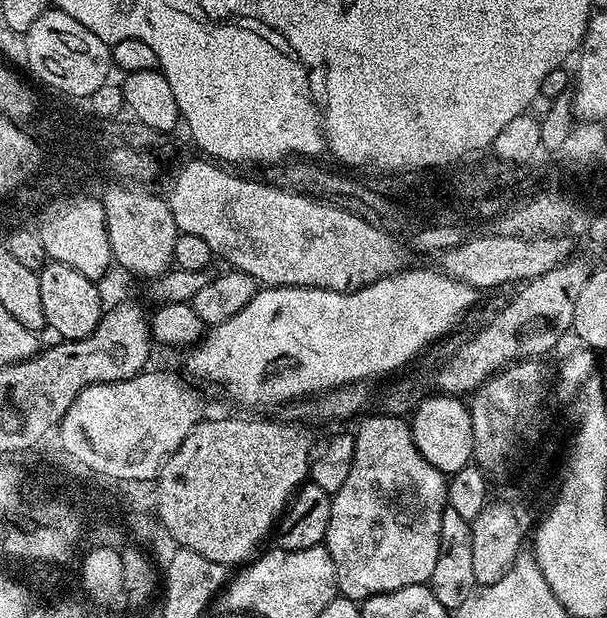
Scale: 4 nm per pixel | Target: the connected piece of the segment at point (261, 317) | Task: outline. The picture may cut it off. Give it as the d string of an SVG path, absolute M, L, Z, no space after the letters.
M411 266L405 271L398 271L395 275L384 277L375 283L361 287L359 291L329 291L319 287L267 287L255 290L252 301L244 305L228 321L213 324L205 332L204 338L197 345L189 348L190 356L186 359L186 367L198 379L206 383L216 383L230 399L235 399L242 407L278 407L293 403L299 399L320 395L324 391L331 391L334 387L346 387L349 383L361 383L370 380L372 375L386 375L389 371L398 371L405 363L410 363L425 347L433 345L437 339L442 339L466 314L470 306L478 299L479 292L463 279L456 279L453 275L441 270L433 271L430 267Z

